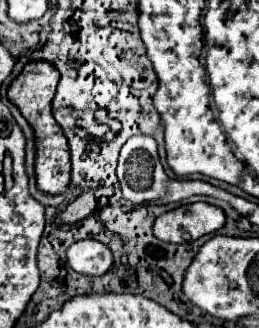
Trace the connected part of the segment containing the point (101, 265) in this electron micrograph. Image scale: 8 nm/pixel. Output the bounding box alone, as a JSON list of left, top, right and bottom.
[66,239,112,275]

